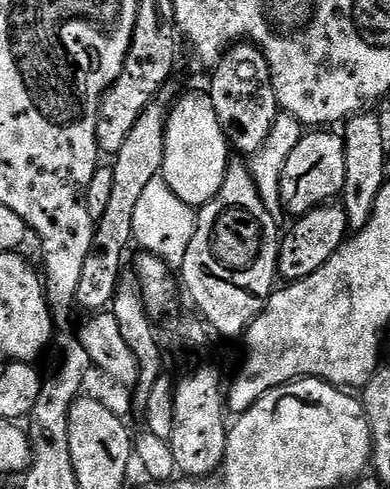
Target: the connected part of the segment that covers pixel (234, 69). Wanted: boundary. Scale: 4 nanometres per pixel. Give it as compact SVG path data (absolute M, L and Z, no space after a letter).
M240 41L227 48L210 75L209 94L213 101L213 109L217 109L217 121L221 121L221 129L228 144L234 150L236 147L240 156L256 155L265 145L273 129L273 121L281 113L273 89L269 61L265 61L262 51L255 44Z

